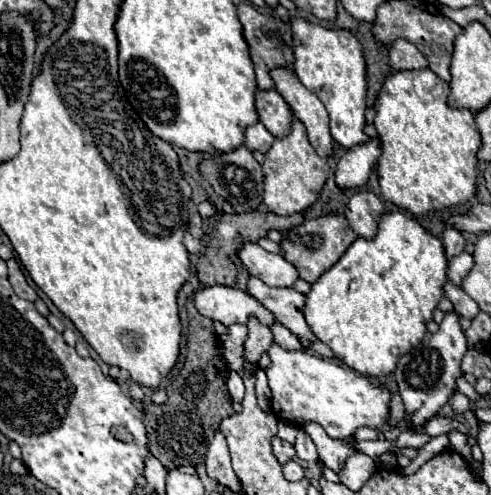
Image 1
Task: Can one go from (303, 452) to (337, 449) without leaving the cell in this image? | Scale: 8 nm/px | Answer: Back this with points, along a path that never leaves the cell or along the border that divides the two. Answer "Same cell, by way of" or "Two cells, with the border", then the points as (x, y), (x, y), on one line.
Two cells, with the border (304, 427), (304, 431), (307, 431), (307, 434), (311, 436), (313, 442), (315, 443), (315, 446), (317, 447), (318, 461)

